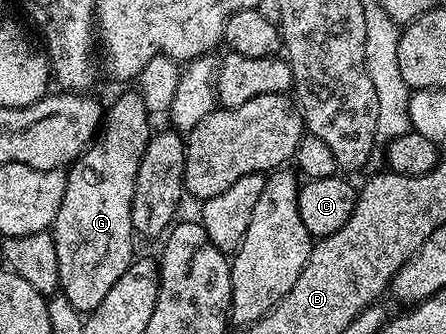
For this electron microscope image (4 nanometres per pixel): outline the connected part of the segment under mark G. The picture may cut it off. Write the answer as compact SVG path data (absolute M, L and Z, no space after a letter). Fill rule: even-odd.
M138 91L123 93L105 109L103 124L97 134L97 140L84 149L82 155L71 162L66 170L65 199L61 199L61 207L57 211L57 219L53 226L53 236L57 247L57 271L59 272L59 289L61 294L83 315L91 312L109 295L113 283L125 275L130 267L133 254L136 252L137 234L133 227L133 195L137 183L137 171L141 155L145 155L145 147L153 132L152 114L148 113L145 103Z

